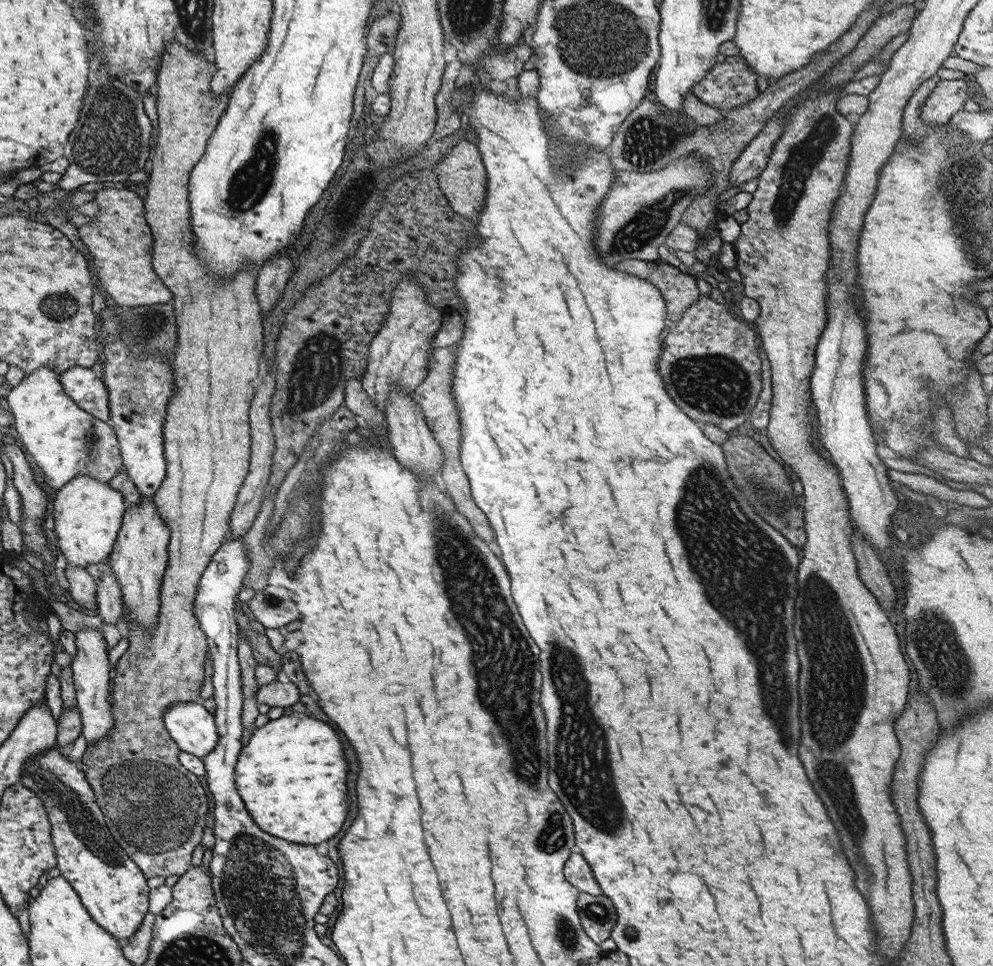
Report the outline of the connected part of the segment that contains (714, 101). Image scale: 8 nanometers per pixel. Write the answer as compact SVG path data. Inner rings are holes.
M728 56L718 60L710 72L706 74L704 80L700 80L696 86L690 88L704 104L711 106L715 109L720 109L722 112L738 108L744 104L756 99L762 90L758 88L758 75L746 65L744 57Z

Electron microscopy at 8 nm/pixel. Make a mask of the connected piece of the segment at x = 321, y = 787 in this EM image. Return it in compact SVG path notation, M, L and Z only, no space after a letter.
M283 714L280 718L269 720L262 727L256 728L248 744L241 750L235 774L236 788L246 804L248 814L260 830L272 836L296 844L318 845L336 836L342 824L346 822L348 766L342 754L342 744L336 732L332 734L332 728L328 724L322 724L320 720L314 720L314 717L308 714L303 718Z

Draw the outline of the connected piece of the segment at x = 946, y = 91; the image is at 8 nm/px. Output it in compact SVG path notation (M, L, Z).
M940 79L924 102L920 116L928 128L946 125L968 99L966 80Z

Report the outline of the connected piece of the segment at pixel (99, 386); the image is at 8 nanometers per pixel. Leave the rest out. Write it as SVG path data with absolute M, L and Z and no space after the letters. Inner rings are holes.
M72 367L60 373L60 384L84 412L109 422L108 389L98 372L90 368Z

